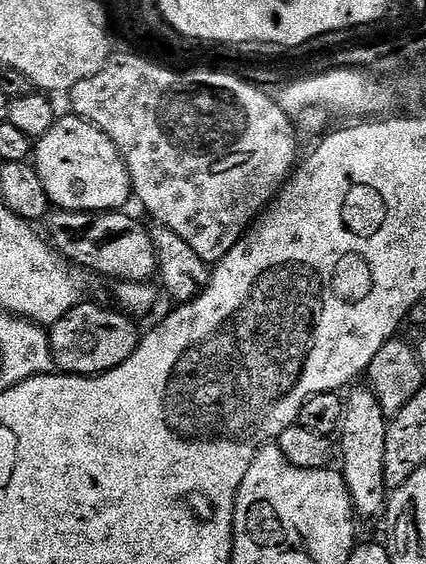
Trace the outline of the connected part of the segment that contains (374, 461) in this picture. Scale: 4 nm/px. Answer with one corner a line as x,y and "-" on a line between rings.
351,385
348,393
345,395
342,408
342,424
340,427
340,435
342,434
342,446
340,442
340,462
342,458
342,466
340,465
340,473
343,480
346,481
346,487
348,488
350,499
354,505
354,513
359,519
381,519
386,513
388,491
386,481
384,480
384,444
386,443
387,425
388,416
384,410
380,408
380,402
376,400
376,396
369,385

